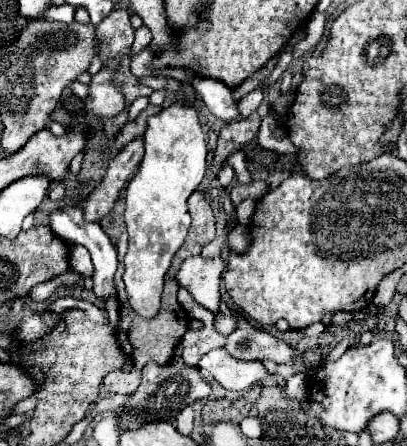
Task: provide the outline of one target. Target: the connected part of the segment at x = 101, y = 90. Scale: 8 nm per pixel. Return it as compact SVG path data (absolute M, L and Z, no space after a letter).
M118 60L110 62L106 68L102 68L98 74L92 76L90 92L86 98L86 112L90 118L108 118L124 108L124 96L114 88L112 76Z

